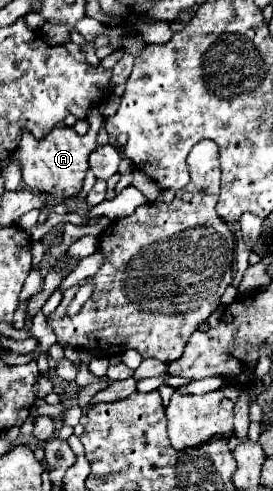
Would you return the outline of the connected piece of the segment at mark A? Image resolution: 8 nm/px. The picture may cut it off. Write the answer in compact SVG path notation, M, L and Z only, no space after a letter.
M94 109L94 112L96 112L96 123L86 135L77 135L73 127L53 127L43 139L35 139L27 129L21 131L17 155L21 163L23 181L33 191L47 191L53 193L55 197L75 197L79 193L79 187L83 185L85 179L85 171L89 167L87 165L89 153L98 147L96 136L104 119L99 109Z

